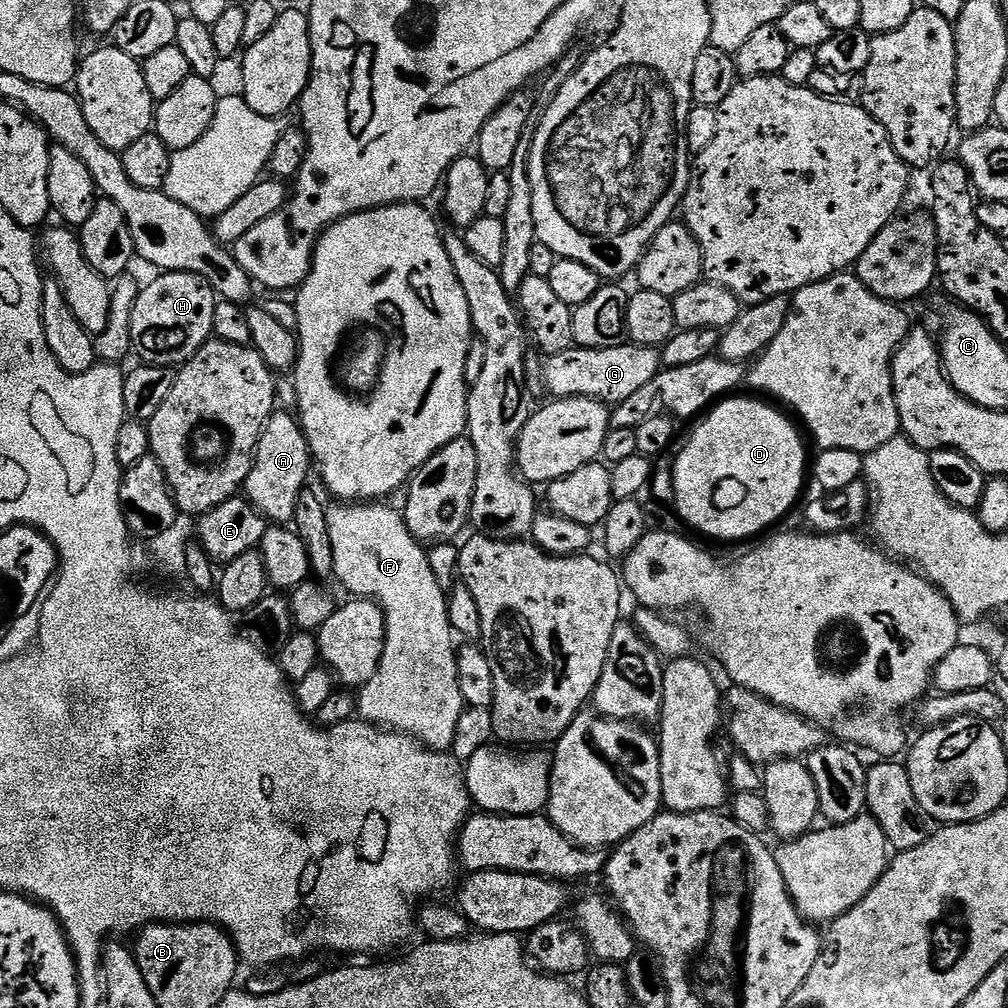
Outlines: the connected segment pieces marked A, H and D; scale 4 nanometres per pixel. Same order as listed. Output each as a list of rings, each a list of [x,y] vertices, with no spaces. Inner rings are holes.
[[[288,410],[273,411],[272,417],[264,424],[264,432],[256,447],[256,458],[242,489],[243,495],[269,521],[291,521],[298,506],[298,494],[305,491],[307,484],[304,483],[311,468],[313,471],[312,451],[308,448],[308,439],[299,419]]]
[[[166,272],[157,277],[141,287],[134,302],[130,322],[132,350],[137,357],[141,356],[145,365],[183,366],[213,335],[214,306],[218,297],[211,286],[193,272]]]
[[[732,398],[721,399],[719,401],[719,403],[717,403],[715,405],[715,407],[713,407],[711,409],[711,411],[708,412],[708,413],[710,413],[713,411],[712,413],[709,414],[708,417],[705,418],[704,421],[701,422],[700,425],[697,426],[696,429],[693,430],[692,437],[690,437],[688,440],[688,445],[686,445],[685,448],[681,450],[680,456],[679,456],[679,452],[678,452],[678,455],[675,457],[675,461],[676,461],[676,471],[675,471],[675,473],[676,473],[676,502],[675,502],[674,508],[675,508],[675,511],[676,510],[680,511],[681,518],[684,519],[685,522],[688,523],[690,527],[697,528],[698,531],[705,532],[705,534],[708,536],[717,536],[717,538],[720,540],[744,540],[747,538],[747,536],[752,536],[755,534],[755,532],[760,532],[763,530],[763,528],[770,527],[771,524],[775,522],[775,520],[782,519],[783,516],[786,515],[787,512],[791,510],[792,503],[795,502],[796,495],[799,494],[800,487],[802,487],[804,484],[804,444],[802,441],[800,441],[801,429],[799,427],[797,427],[798,429],[796,429],[795,426],[792,425],[791,422],[788,421],[787,418],[784,417],[783,414],[780,413],[778,409],[771,408],[770,405],[763,404],[763,402],[760,400],[728,400],[728,399],[732,399]]]

